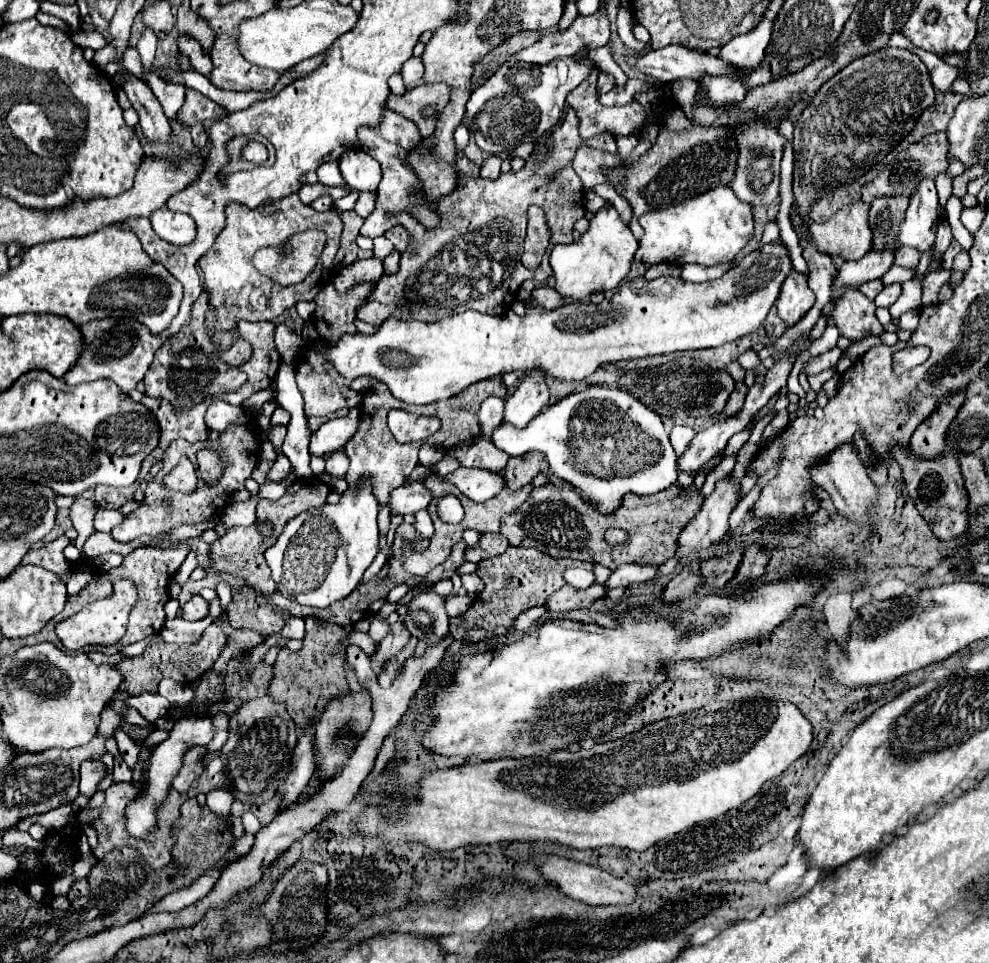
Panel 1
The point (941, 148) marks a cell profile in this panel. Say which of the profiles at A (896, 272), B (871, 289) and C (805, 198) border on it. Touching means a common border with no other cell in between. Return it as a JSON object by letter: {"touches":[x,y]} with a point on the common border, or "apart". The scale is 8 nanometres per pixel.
{"A":"apart","B":"apart","C":{"touches":[886,156]}}

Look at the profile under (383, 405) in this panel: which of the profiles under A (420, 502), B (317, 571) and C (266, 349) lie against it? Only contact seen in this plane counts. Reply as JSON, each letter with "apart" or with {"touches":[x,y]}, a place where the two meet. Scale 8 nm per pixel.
{"A":{"touches":[394,488]},"B":{"touches":[369,488]},"C":"apart"}

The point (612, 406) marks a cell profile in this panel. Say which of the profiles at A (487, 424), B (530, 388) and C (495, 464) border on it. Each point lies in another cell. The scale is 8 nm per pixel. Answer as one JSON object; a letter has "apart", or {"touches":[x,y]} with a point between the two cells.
{"A":{"touches":[495,429]},"B":{"touches":[528,422]},"C":{"touches":[501,449]}}

